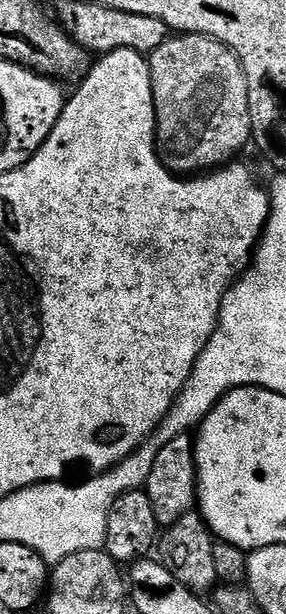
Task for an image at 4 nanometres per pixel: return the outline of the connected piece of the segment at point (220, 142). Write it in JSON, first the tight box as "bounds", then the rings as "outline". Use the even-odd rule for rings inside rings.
{"bounds":[147,33,253,175],"outline":[[[197,33],[169,35],[158,51],[147,54],[156,108],[156,151],[177,175],[200,175],[237,160],[253,140],[250,123],[250,91],[242,63],[218,39]]]}

